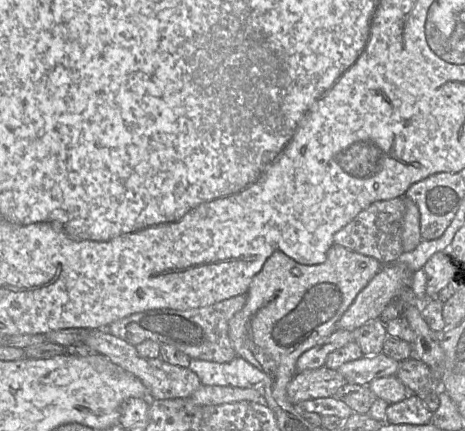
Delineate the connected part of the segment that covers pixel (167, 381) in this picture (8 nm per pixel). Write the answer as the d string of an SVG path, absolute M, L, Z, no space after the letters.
M92 330L88 332L83 343L137 377L146 387L150 399L187 398L202 386L197 374L188 367L172 365L161 358L143 358L137 353L135 346L110 334L107 330Z

